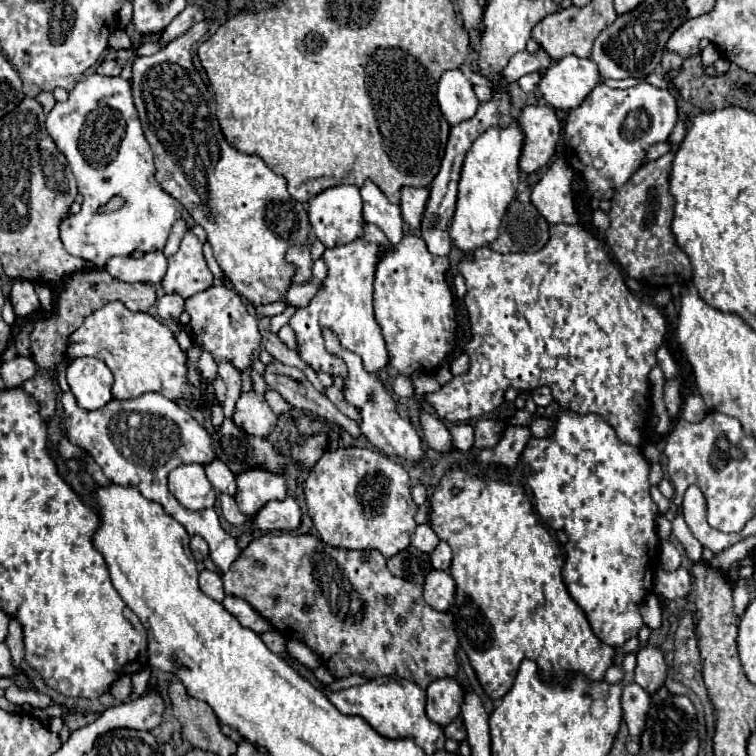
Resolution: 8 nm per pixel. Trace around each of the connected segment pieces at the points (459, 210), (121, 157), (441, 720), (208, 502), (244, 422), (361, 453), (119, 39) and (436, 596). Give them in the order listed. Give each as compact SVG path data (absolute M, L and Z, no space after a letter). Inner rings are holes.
M514 120L508 128L490 128L472 144L460 178L458 188L458 204L450 228L452 244L460 252L474 252L476 248L488 246L498 238L500 220L508 208L508 204L516 198L516 186L520 180L518 158L522 152L524 134Z
M86 76L64 102L56 102L48 112L46 130L66 156L76 176L78 192L84 196L82 210L72 214L66 226L60 226L66 252L104 268L114 256L130 256L136 250L162 250L172 224L182 214L182 204L156 182L152 150L132 102L130 82L120 76ZM114 196L120 196L124 206L114 212L98 212Z
M438 678L426 688L426 714L432 722L446 726L460 714L464 690L454 678Z
M182 464L174 468L168 476L168 488L176 500L190 510L212 508L216 502L216 492L206 480L202 464Z
M250 390L238 398L232 420L252 436L268 436L276 428L278 416L266 404L264 394Z
M338 448L328 450L324 458L320 458L308 480L306 480L306 504L310 518L314 520L314 526L322 538L324 544L334 548L346 548L346 550L378 550L384 558L390 558L398 554L402 548L410 546L410 534L416 528L414 514L418 512L418 506L412 500L412 484L408 478L408 472L402 464L398 464L394 458L370 450L370 448Z
M116 30L116 32L112 32L110 34L110 38L108 38L108 44L112 46L112 48L130 48L132 46L132 42L130 42L130 38L126 36L126 32L124 30Z
M432 570L426 576L424 600L432 608L436 608L440 612L450 610L450 606L454 604L454 594L456 594L456 582L450 576L450 572L446 572L446 570Z

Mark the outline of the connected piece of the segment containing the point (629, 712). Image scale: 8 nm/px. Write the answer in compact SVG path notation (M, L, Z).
M628 684L622 694L622 710L624 720L632 736L640 736L644 732L644 724L650 708L650 696L638 684Z

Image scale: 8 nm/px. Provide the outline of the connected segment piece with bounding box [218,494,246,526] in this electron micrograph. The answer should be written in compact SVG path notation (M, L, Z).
M220 494L218 498L220 498L220 504L222 504L222 516L224 516L232 526L240 526L240 524L246 522L246 516L240 514L240 510L238 510L238 506L236 506L236 502L234 502L232 496Z

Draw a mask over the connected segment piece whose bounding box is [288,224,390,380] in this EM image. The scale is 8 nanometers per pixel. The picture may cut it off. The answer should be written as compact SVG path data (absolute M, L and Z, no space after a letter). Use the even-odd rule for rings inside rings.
M366 224L364 238L344 246L324 250L322 260L328 268L328 276L322 280L316 296L308 302L308 306L298 308L296 314L288 320L288 326L294 330L296 342L298 342L296 354L314 372L326 372L332 376L340 376L344 380L348 376L348 368L344 360L326 350L324 336L322 336L324 328L332 330L338 336L344 350L350 350L362 358L366 372L378 374L386 366L388 352L386 352L386 344L382 340L378 322L374 320L374 308L372 308L374 268L378 264L382 246L390 246L386 236L374 224Z

